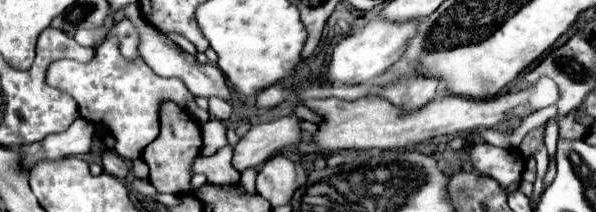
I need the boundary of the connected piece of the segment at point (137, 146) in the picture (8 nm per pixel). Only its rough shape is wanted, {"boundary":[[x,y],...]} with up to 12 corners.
{"boundary":[[107,38],[91,62],[53,62],[93,124],[105,124],[125,160],[159,136],[161,100],[207,123],[177,78],[125,60]]}

